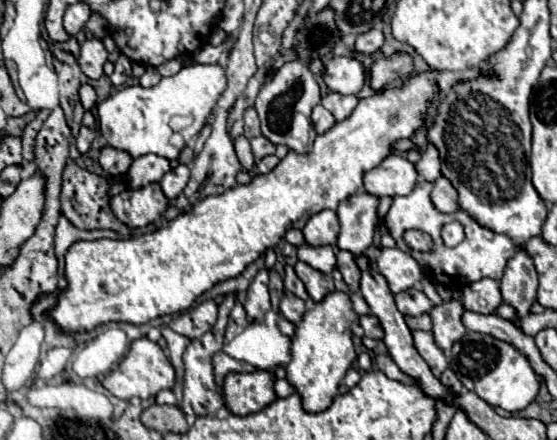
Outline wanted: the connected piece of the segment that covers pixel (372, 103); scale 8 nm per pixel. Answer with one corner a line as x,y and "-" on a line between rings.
425,70
425,72
419,72
417,76
409,78
403,82
403,86
397,86
397,88
385,88
385,90
379,90
375,92
373,96
369,98
361,98
357,108
351,112
351,116
347,116
347,120
341,120
337,122
333,128
329,128
325,134
319,134
313,142
313,150
307,152
307,154
297,154
293,150
289,150
289,154
269,172
269,174
257,174
253,176
251,184
237,184
235,188
223,192
223,194
217,194
217,196
207,196
205,200
197,202
195,208
179,214
175,220
169,222
169,226
161,228
161,230
155,230
155,232
149,232
149,234
143,234
143,236
137,236
137,238
127,238
127,240
109,240
109,238
103,238
103,240
93,240
93,242
85,242
85,240
79,240
75,242
69,250
67,250
67,256
65,256
65,280
67,280
67,286
59,292
57,296
57,304
47,312
51,316
51,320
55,322
55,326
61,330
61,332
67,332
67,334
75,334
75,332
89,332
93,328
97,328
99,324
107,324
107,322
129,322
129,324
145,324
145,322
151,322
159,316
165,316
165,314
175,314
175,312
181,312
181,310
187,310
191,306
191,302
195,302
203,292
211,290
217,282
221,280
227,280
227,278
235,278
239,276
253,260
257,260
267,248
273,248
283,236
287,230
291,228
303,228
307,224
307,220
325,210
325,208
331,208
331,210
337,210
339,202
347,200
351,194
357,194
357,192
363,192
363,176
365,172
369,172
371,168
379,166
389,154
391,150
395,148
395,142
401,140
401,138
411,138
415,134
415,130
423,128
425,124
425,114
429,110
429,104
433,102
433,98
439,94
439,84
437,84
437,72
435,70

